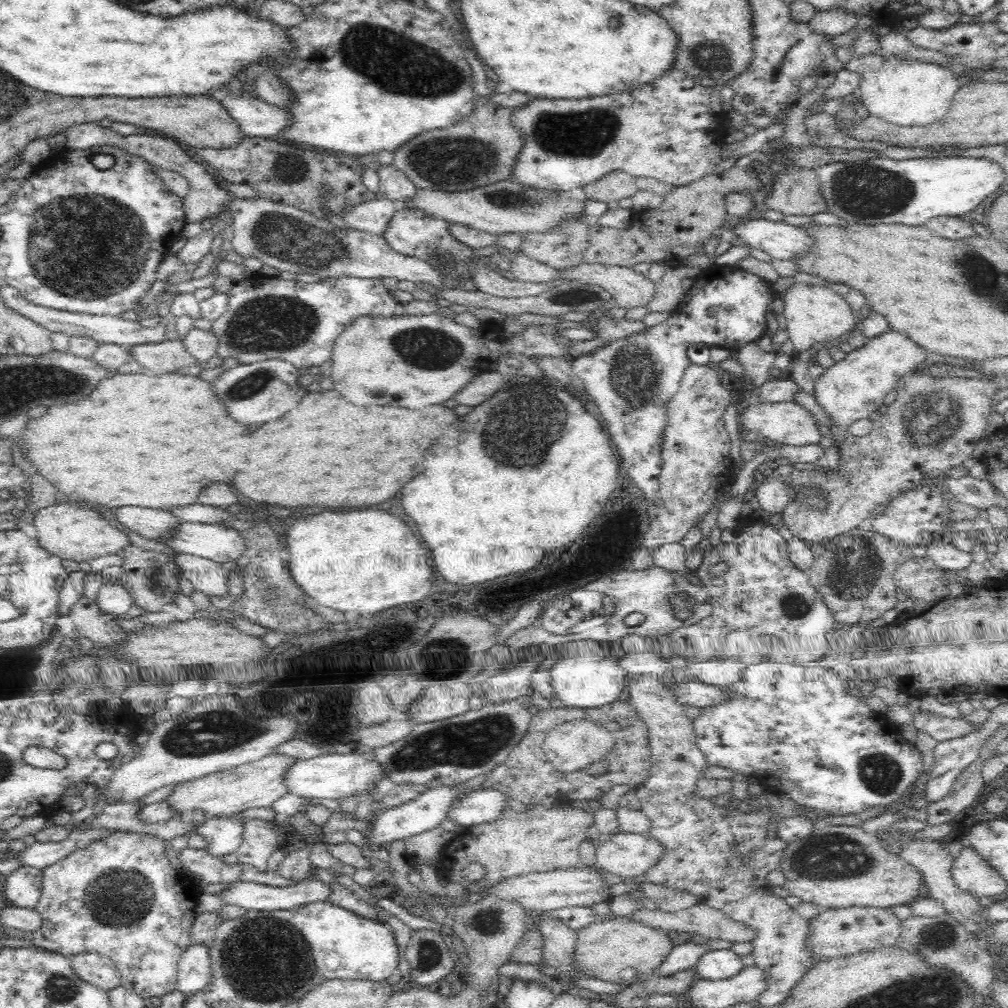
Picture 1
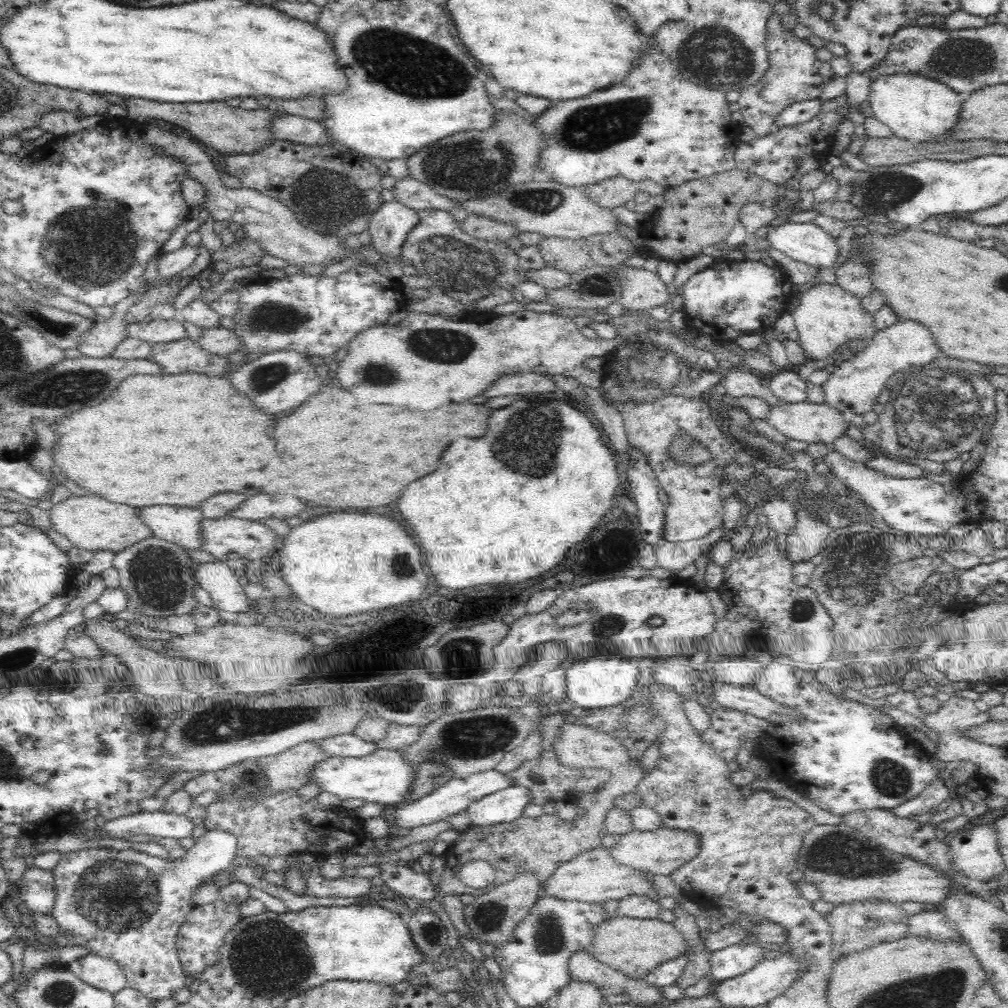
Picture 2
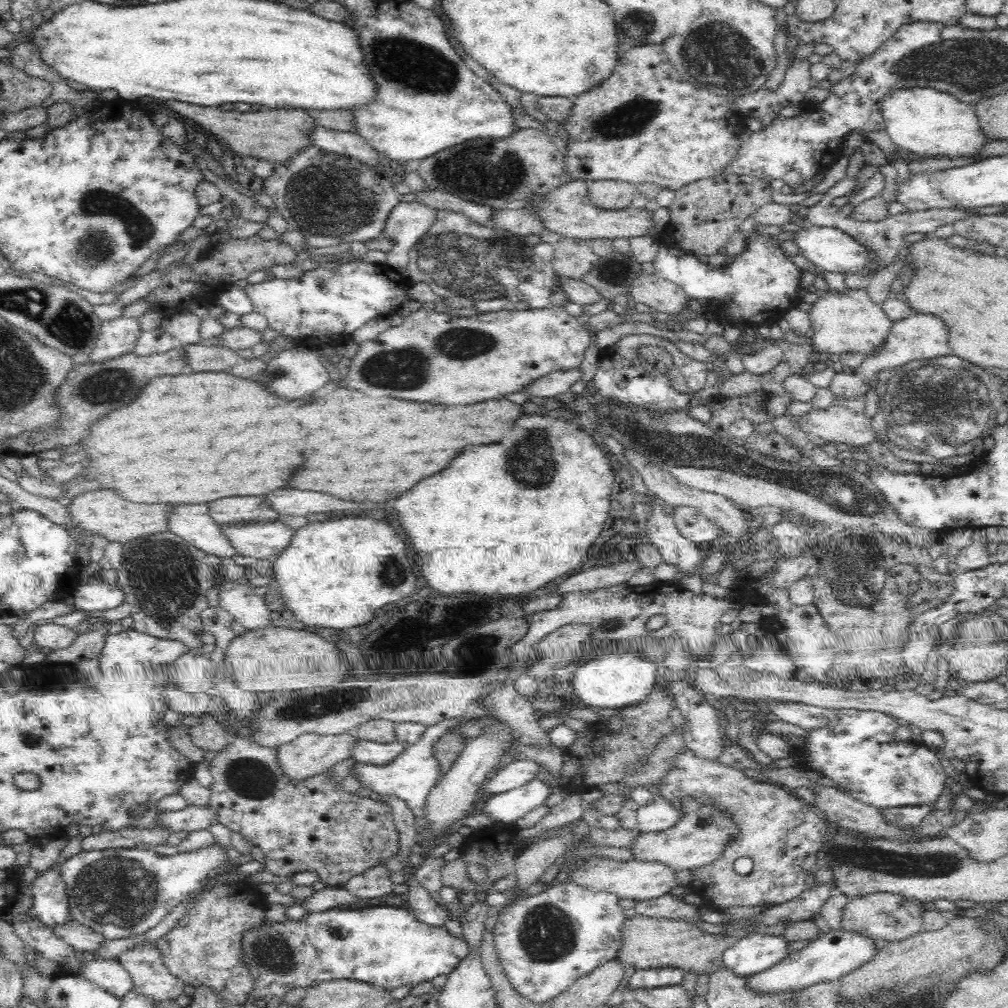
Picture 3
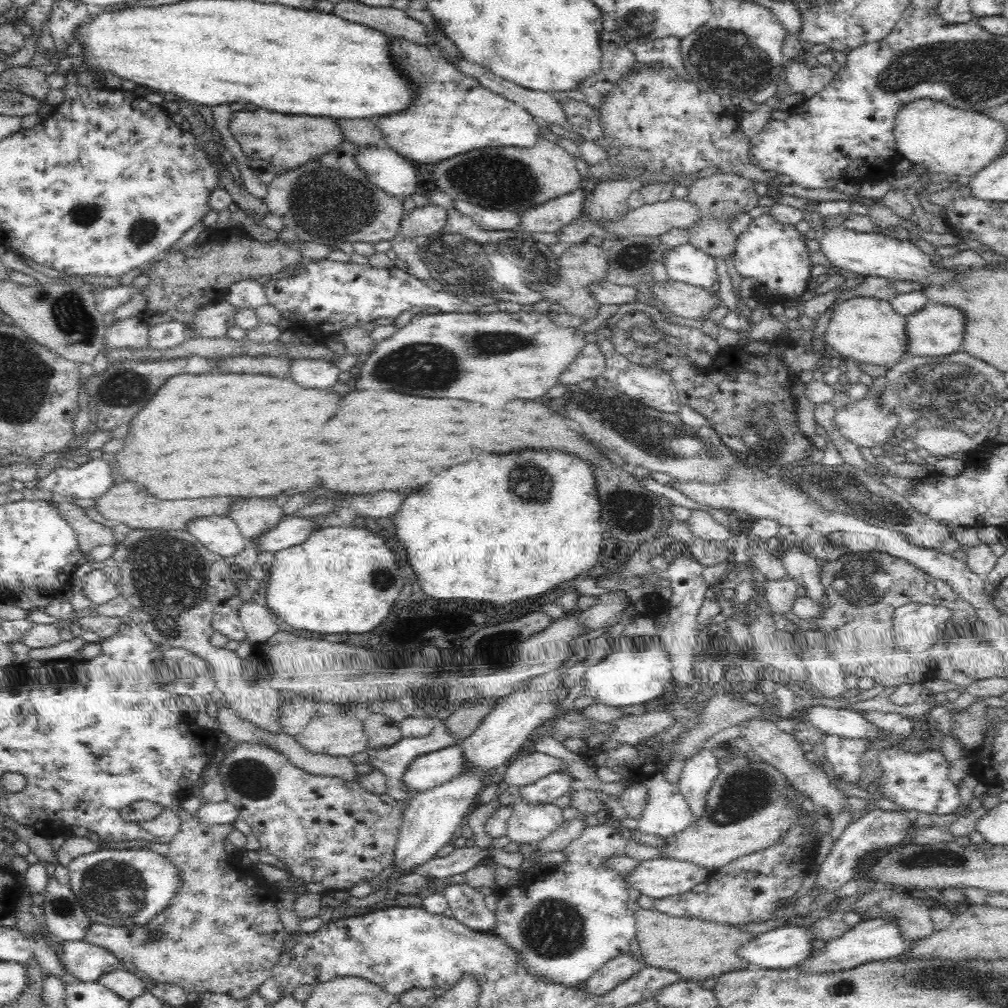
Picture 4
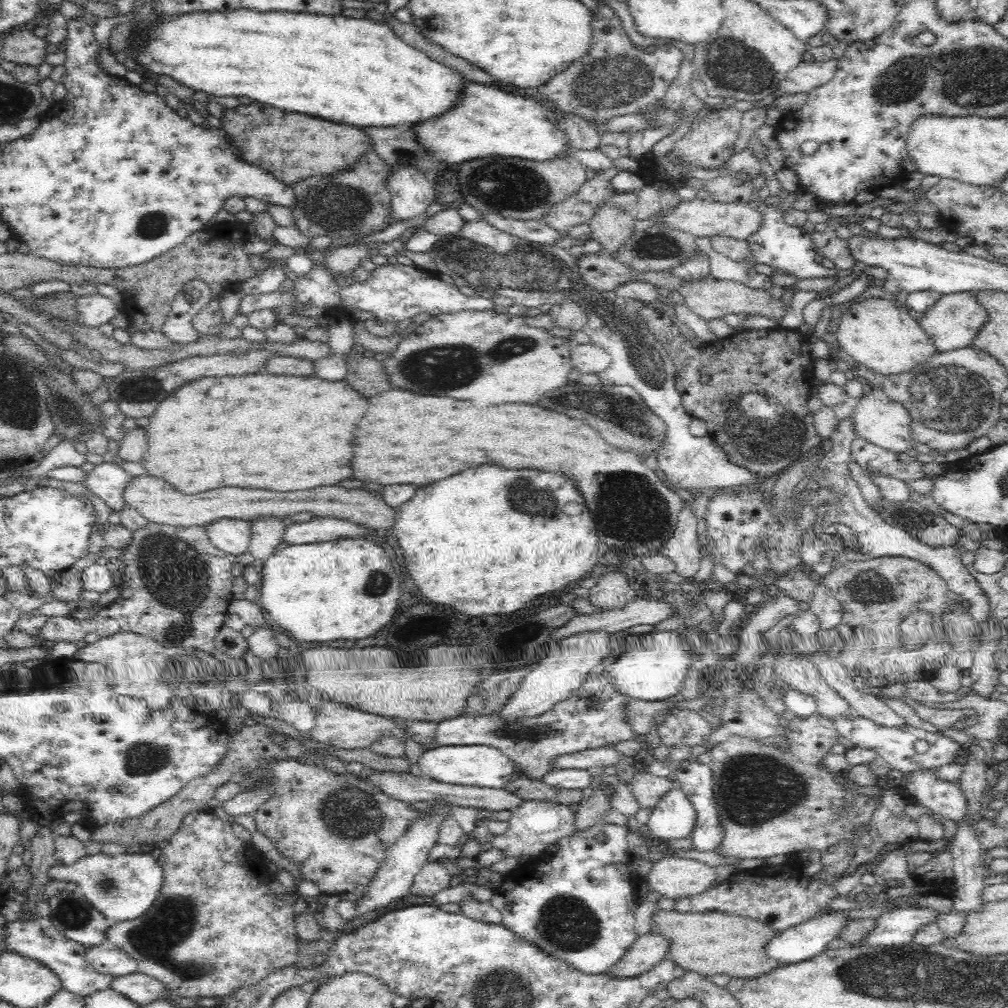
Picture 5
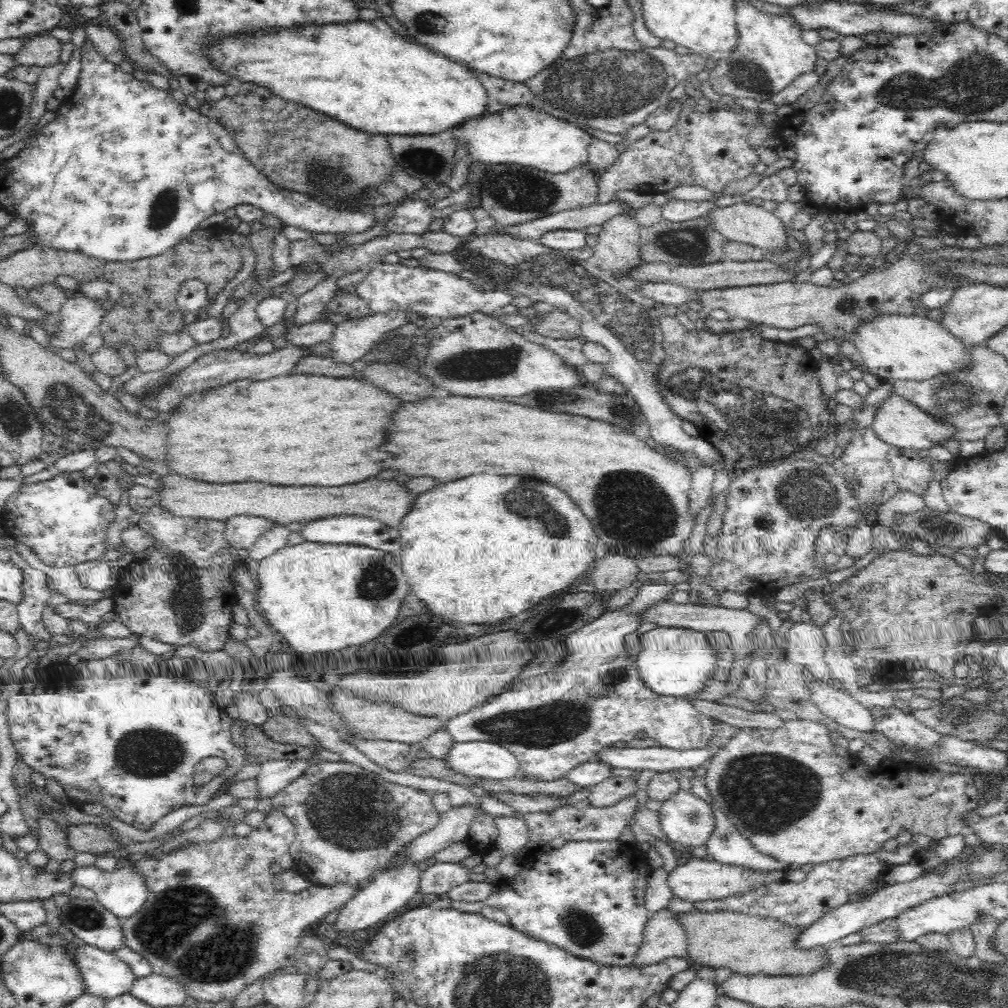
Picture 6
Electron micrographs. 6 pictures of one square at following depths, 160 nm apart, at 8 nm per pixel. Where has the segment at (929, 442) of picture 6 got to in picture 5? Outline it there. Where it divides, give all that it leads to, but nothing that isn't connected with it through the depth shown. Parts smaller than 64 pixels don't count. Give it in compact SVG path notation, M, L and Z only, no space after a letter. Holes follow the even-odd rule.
M873 389L862 395L856 401L854 411L851 413L855 436L895 453L905 453L914 443L910 435L910 416L899 402L888 398L881 389Z

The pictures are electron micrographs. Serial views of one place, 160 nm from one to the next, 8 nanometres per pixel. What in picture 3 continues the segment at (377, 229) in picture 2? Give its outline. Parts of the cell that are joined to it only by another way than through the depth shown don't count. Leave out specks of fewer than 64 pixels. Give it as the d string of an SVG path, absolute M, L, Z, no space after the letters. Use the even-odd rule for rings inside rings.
M399 201L389 212L381 235L392 241L392 250L386 252L385 263L398 273L404 273L408 266L408 252L416 240L428 232L436 220L436 209L418 201Z

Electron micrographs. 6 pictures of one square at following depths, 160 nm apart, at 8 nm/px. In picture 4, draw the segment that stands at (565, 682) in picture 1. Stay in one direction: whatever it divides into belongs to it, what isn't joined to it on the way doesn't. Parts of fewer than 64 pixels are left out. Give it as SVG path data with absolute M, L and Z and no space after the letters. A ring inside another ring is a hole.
M656 638L656 646L652 650L642 650L642 652L614 652L602 658L597 664L591 665L582 676L584 681L584 694L592 699L596 699L596 703L610 705L612 707L650 705L651 703L665 697L665 692L669 691L666 687L672 681L672 673L670 673L670 659L666 655L663 646L658 646L658 638Z

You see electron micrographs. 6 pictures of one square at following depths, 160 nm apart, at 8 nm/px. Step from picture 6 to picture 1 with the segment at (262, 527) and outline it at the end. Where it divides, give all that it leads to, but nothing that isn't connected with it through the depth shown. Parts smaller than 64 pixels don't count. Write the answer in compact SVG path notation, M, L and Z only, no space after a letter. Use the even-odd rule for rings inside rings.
M118 507L108 510L122 526L150 540L170 536L180 523L166 510L150 510L142 507Z

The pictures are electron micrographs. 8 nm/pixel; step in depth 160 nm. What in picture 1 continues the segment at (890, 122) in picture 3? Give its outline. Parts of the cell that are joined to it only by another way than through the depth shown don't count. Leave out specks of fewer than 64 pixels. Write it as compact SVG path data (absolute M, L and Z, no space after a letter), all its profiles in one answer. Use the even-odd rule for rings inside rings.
M878 51L859 56L854 73L860 77L858 92L869 114L900 126L926 126L940 120L961 85L956 74L945 66L907 58L884 58Z

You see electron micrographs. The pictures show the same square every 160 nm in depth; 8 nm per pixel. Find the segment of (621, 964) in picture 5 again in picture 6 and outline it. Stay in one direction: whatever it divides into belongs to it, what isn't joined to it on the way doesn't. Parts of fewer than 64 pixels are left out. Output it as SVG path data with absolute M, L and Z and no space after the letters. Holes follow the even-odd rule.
M667 909L660 910L660 912L651 916L646 923L644 932L642 934L642 944L638 948L638 952L632 958L631 968L645 968L658 964L665 958L682 957L687 959L686 953L686 933L684 927L674 919L674 915Z

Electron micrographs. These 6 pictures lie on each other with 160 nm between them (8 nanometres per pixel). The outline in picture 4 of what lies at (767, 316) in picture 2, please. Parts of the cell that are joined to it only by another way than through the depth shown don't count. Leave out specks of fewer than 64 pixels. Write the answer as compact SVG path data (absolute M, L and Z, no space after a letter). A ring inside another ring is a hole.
M765 209L763 215L758 218L751 219L751 223L748 228L737 236L736 248L734 252L735 259L735 272L741 278L753 278L754 285L751 290L752 296L757 298L758 304L777 304L778 302L784 303L788 300L796 300L800 298L805 291L811 287L811 283L808 280L810 276L810 251L806 249L806 245L802 241L806 236L799 234L797 230L793 228L793 225L783 225L776 220L772 219ZM690 243L666 250L663 264L670 281L706 289L718 282L714 259Z

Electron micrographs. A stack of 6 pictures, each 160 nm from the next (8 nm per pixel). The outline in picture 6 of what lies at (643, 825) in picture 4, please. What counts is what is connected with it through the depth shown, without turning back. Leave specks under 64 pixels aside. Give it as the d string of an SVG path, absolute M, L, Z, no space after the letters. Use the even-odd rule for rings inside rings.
M679 789L662 802L656 815L670 844L697 847L704 845L712 834L710 805L697 799L690 791Z

